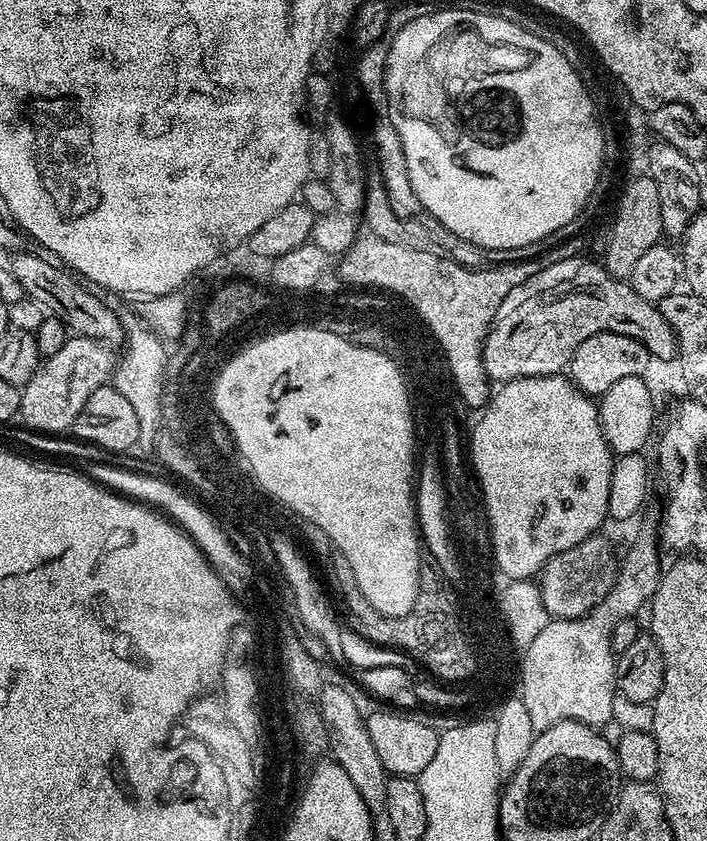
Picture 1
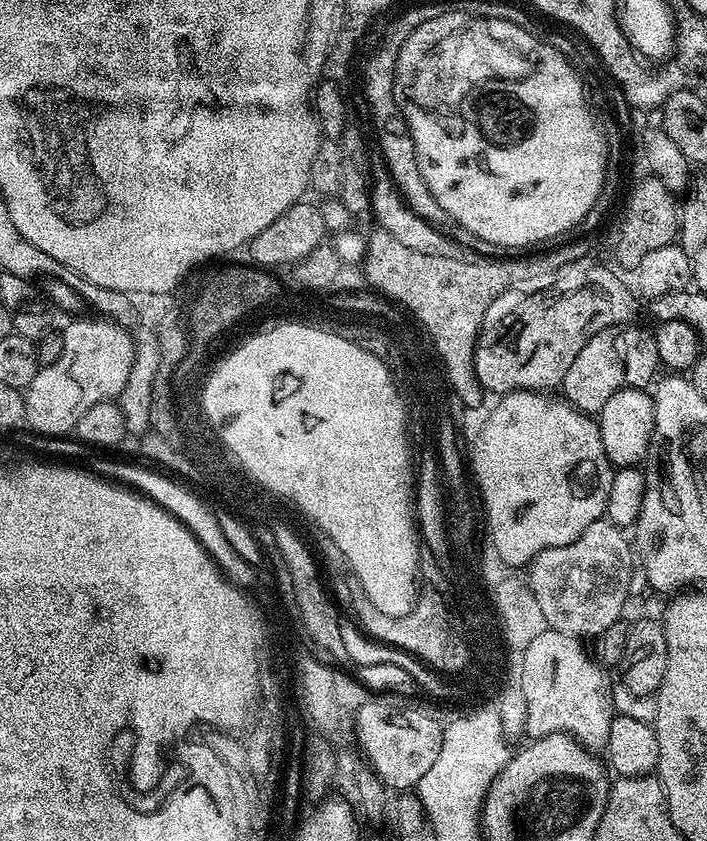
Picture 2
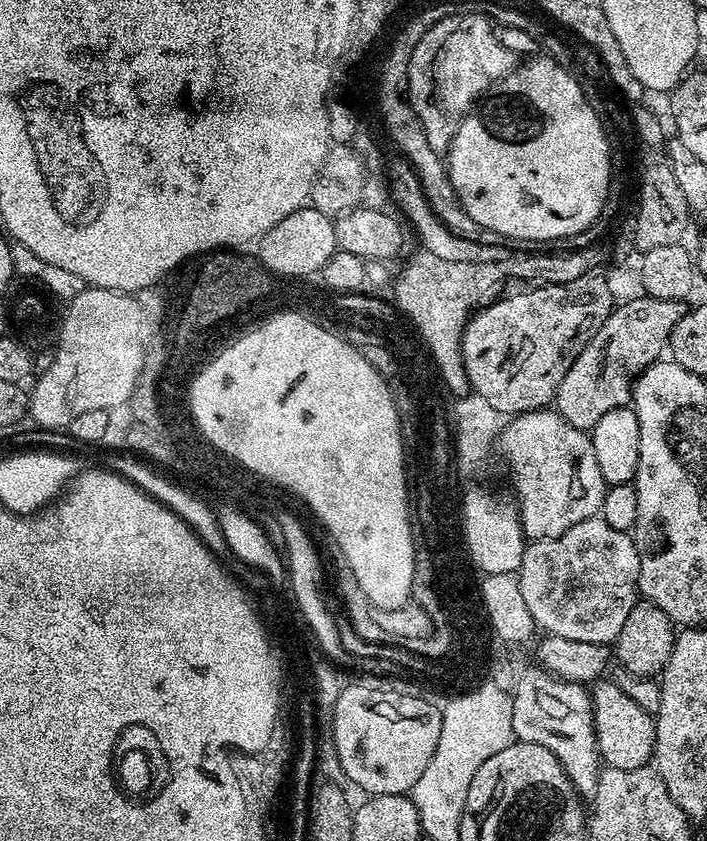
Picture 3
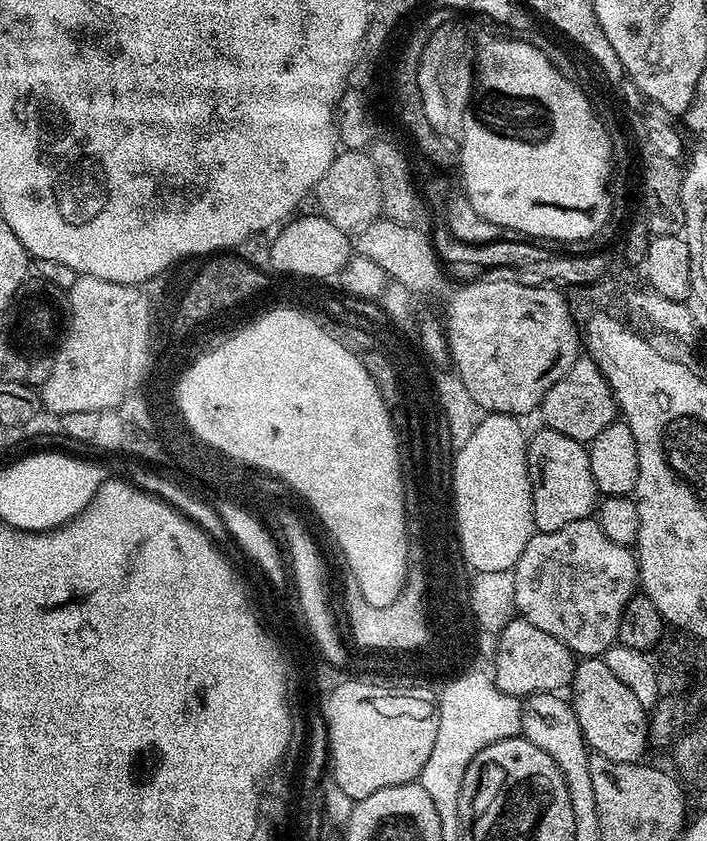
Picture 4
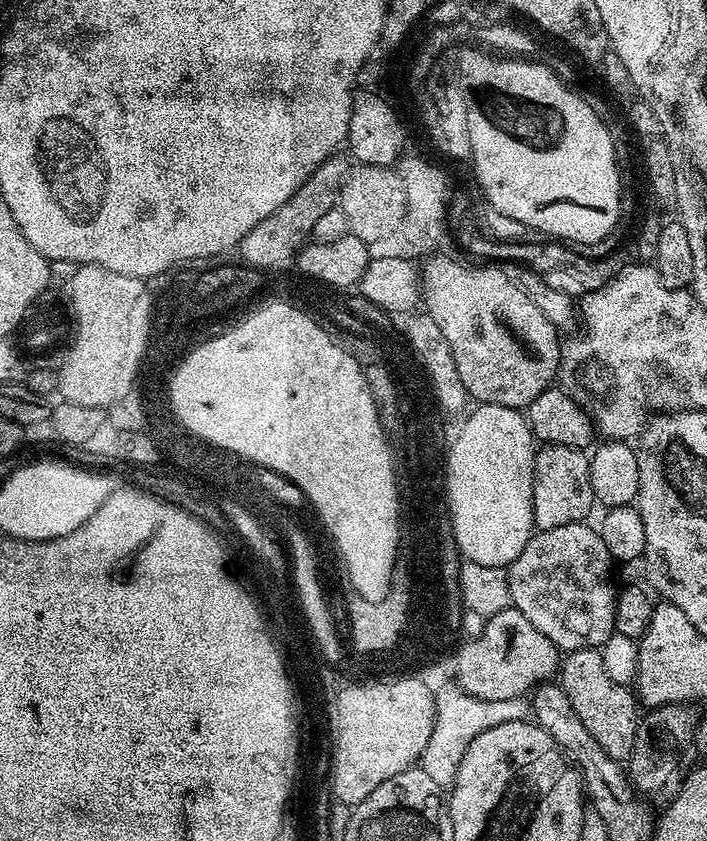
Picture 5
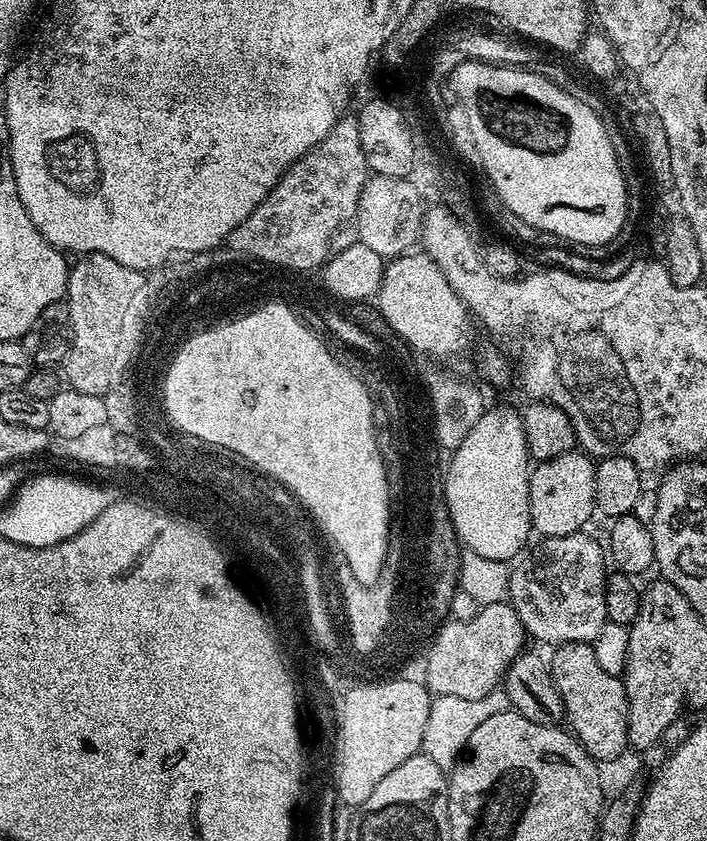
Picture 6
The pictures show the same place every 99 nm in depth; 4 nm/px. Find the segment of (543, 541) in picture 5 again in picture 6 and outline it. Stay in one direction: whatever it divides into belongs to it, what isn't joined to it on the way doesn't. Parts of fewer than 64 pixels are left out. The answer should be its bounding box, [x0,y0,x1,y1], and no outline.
[509,531,608,648]

